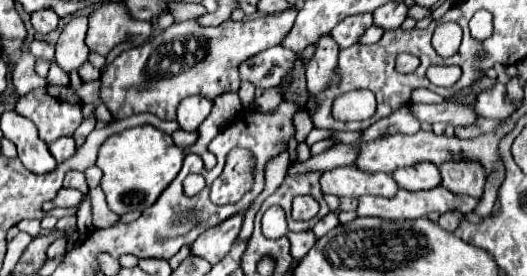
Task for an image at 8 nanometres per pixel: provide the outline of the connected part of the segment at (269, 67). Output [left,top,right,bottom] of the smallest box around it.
[238,45,296,89]

